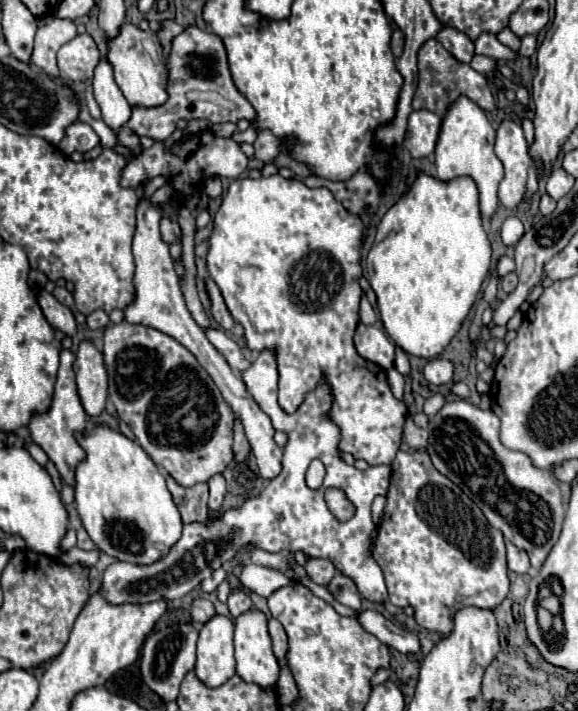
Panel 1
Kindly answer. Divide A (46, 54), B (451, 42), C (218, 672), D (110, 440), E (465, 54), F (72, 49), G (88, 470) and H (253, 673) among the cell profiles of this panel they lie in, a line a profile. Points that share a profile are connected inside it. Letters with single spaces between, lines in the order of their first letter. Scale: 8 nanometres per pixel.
A
B E
C
D G
F
H

